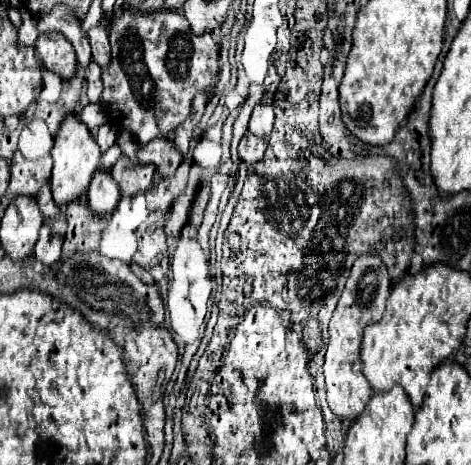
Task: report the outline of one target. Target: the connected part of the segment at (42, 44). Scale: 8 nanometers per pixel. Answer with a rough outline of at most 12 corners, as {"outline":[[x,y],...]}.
{"outline":[[62,33],[36,41],[42,65],[62,79],[76,71],[76,53]]}

